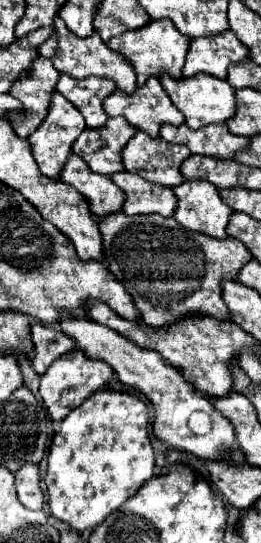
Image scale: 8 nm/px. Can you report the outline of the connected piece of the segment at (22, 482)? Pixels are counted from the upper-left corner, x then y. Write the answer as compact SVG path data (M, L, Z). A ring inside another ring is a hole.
M28 462L28 466L22 466L16 472L16 490L18 490L18 500L28 510L44 508L44 494L40 488L40 470L36 464Z

